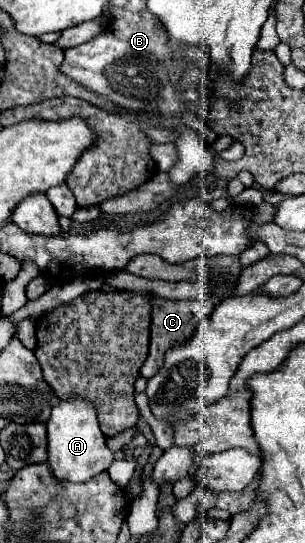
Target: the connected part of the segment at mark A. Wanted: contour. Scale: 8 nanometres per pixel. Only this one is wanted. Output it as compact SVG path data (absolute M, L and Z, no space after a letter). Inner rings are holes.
M84 399L60 401L60 405L52 409L46 427L48 427L48 465L52 467L52 475L56 475L56 479L70 483L84 483L112 465L114 453L106 447L106 437L100 431L98 413L92 407L92 403Z

